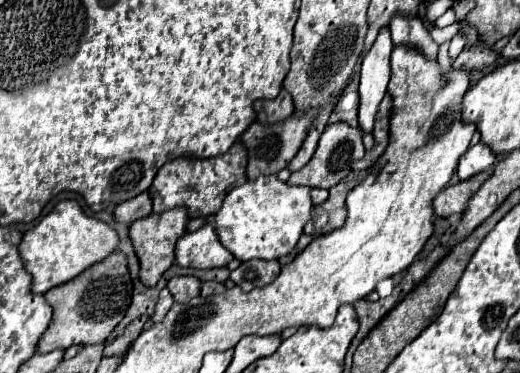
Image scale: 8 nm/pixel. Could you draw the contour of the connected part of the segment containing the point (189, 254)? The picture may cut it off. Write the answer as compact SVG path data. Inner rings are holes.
M205 224L203 228L187 232L177 240L175 258L179 266L205 270L227 266L233 260L233 254L223 248L223 244L219 244L215 228L211 224Z

